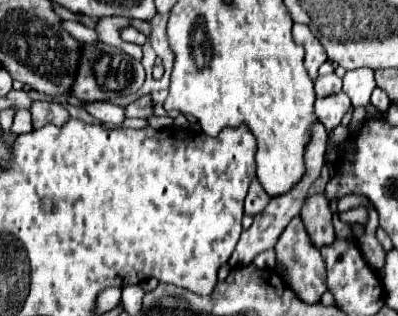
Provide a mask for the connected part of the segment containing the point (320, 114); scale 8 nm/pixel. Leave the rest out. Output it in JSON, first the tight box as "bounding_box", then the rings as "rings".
{"bounding_box":[315,92,351,130],"rings":[[[345,92],[327,96],[327,98],[319,98],[315,102],[315,114],[325,124],[327,130],[333,130],[335,126],[339,126],[341,118],[349,110],[351,110],[351,100],[349,100],[349,96]]]}

